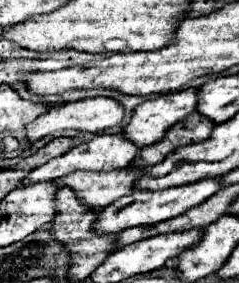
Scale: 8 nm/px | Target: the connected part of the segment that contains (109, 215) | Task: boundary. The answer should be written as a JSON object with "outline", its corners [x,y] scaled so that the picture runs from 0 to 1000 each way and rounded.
{"outline":[[[925,622],[908,629],[874,629],[874,636],[833,636],[824,650],[766,650],[757,664],[690,664],[690,671],[573,671],[506,707],[481,707],[473,721],[439,728],[414,749],[414,770],[397,784],[397,813],[414,827],[431,820],[506,820],[523,806],[548,799],[598,799],[598,792],[657,792],[674,777],[707,777],[732,770],[766,749],[782,749],[791,735],[858,714],[874,693],[891,693],[900,678],[916,678],[933,664]]]}

